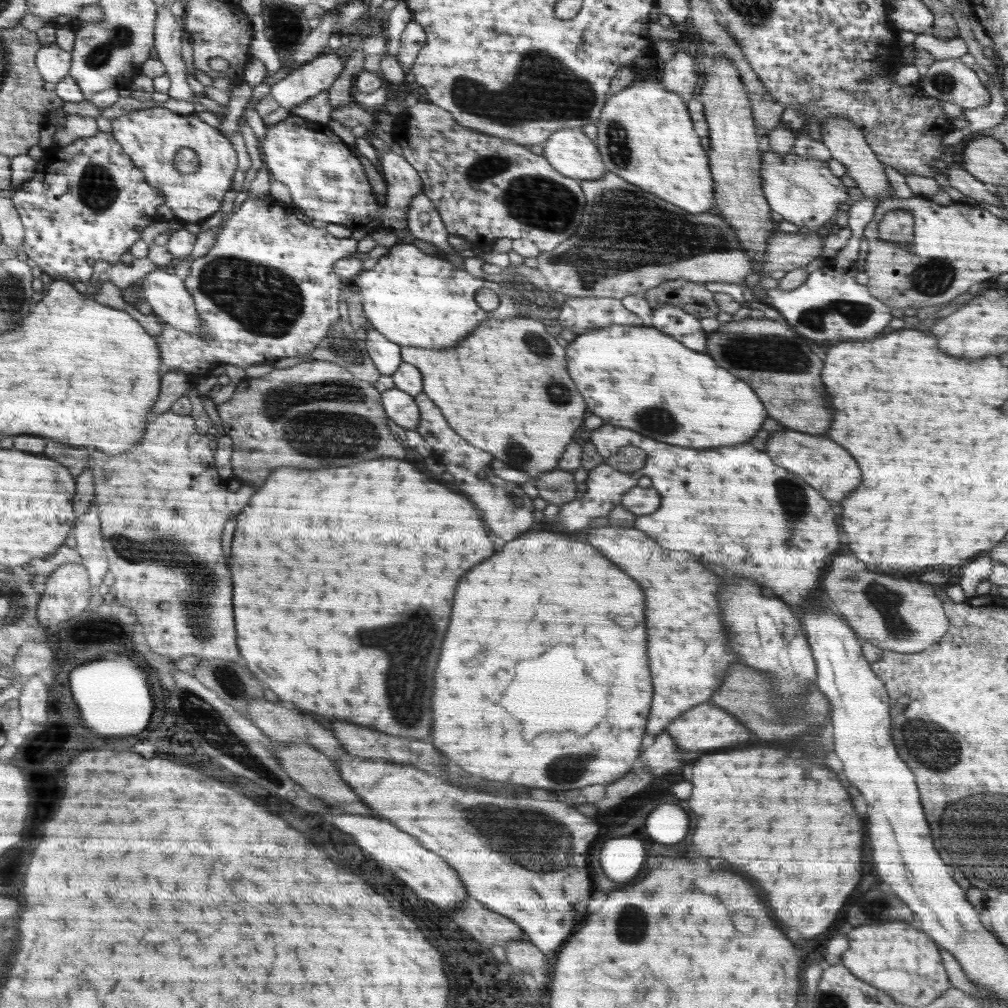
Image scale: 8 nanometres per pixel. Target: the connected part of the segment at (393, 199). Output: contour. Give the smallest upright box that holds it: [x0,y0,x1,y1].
[259,111,423,236]

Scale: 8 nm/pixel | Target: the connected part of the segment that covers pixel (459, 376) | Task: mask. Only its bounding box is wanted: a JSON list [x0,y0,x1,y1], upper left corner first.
[401,316,586,482]

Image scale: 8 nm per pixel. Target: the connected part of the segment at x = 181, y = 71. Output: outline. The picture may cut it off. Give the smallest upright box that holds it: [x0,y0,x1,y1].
[156,6,206,113]

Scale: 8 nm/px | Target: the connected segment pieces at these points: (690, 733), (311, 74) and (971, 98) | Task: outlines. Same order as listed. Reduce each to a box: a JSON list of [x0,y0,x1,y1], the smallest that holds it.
[[666,703,751,752],[270,52,346,110],[918,58,991,108]]

